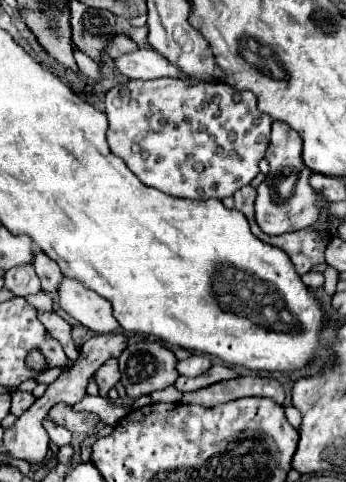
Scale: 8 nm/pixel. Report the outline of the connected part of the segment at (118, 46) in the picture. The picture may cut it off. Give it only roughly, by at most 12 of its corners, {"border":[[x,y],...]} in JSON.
{"border":[[125,34],[113,36],[105,52],[111,58],[133,52],[137,44]]}

